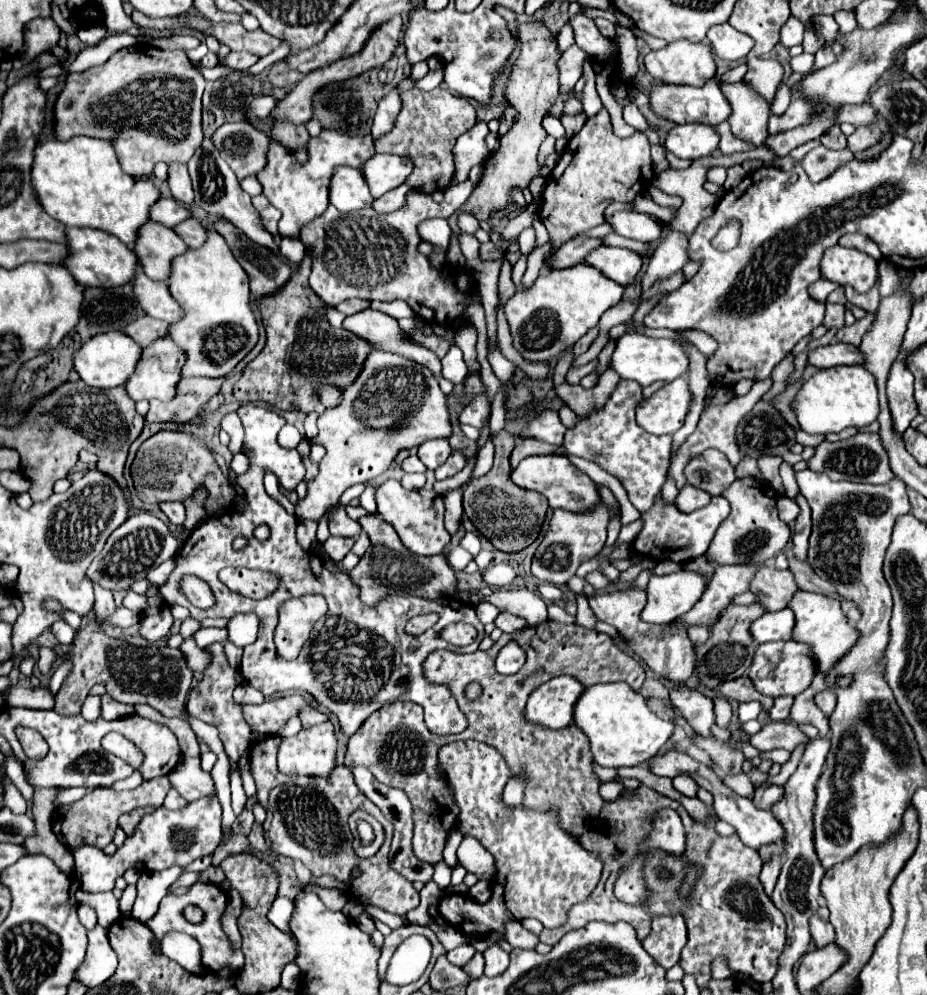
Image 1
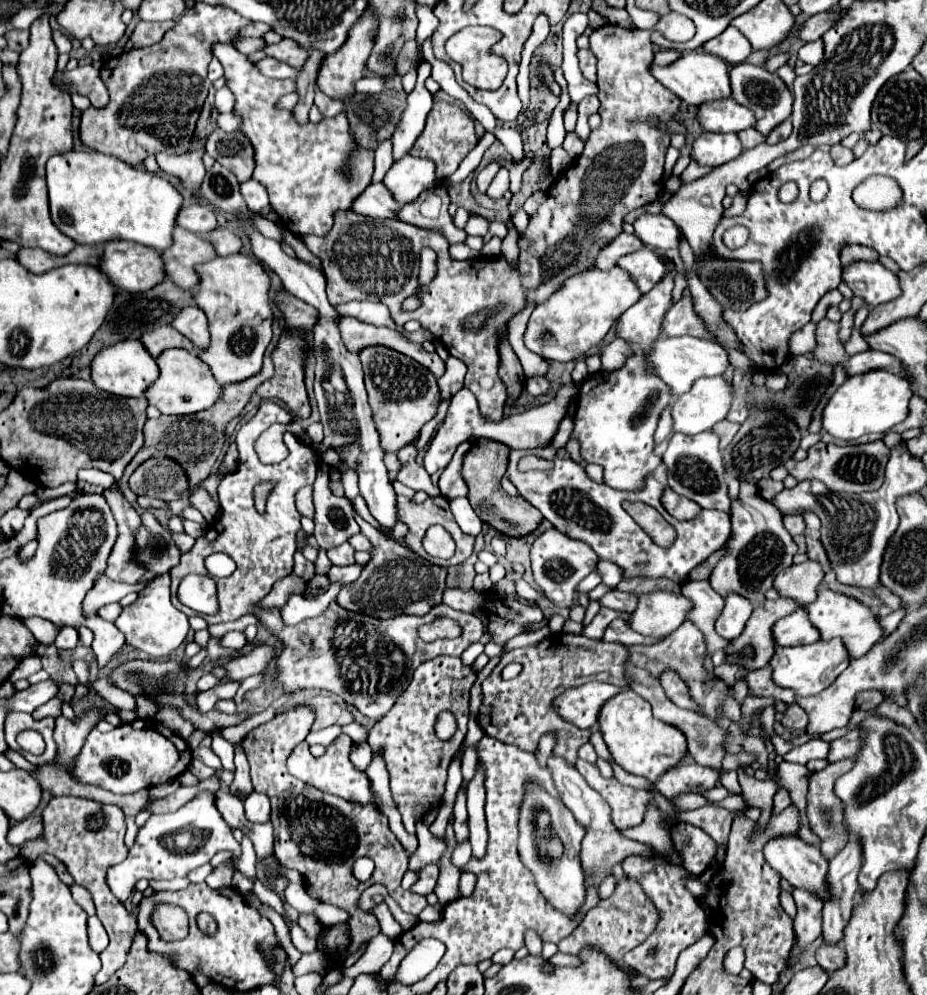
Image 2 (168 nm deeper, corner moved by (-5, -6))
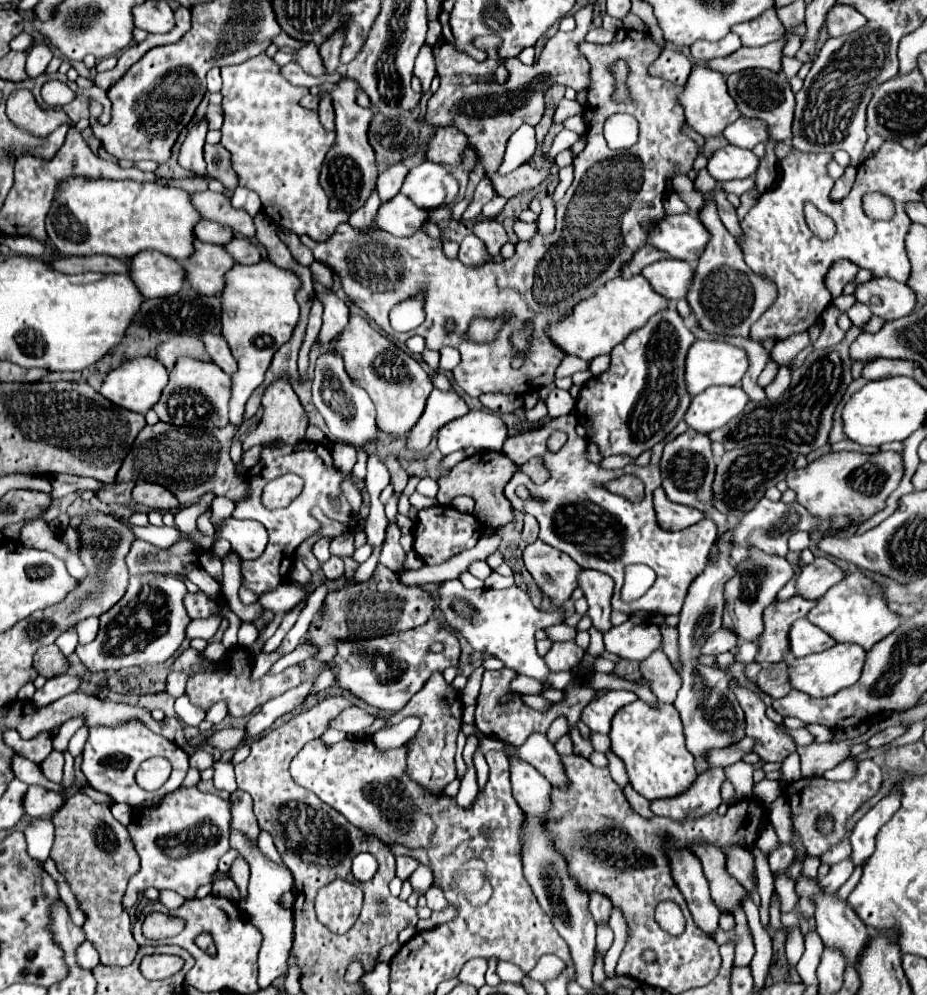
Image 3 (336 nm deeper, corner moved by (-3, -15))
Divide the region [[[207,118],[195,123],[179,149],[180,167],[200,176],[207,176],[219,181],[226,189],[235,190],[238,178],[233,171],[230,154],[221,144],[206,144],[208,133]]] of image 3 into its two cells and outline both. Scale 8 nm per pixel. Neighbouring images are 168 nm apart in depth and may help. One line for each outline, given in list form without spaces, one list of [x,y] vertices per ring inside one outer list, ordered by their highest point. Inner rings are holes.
[[[207,118],[197,121],[195,127],[187,133],[187,137],[179,149],[178,162],[180,167],[191,173],[194,172],[198,176],[206,174],[204,145],[208,133],[207,125]]]
[[[205,144],[204,159],[207,176],[219,181],[226,189],[235,190],[238,187],[238,178],[233,171],[230,154],[221,144]]]

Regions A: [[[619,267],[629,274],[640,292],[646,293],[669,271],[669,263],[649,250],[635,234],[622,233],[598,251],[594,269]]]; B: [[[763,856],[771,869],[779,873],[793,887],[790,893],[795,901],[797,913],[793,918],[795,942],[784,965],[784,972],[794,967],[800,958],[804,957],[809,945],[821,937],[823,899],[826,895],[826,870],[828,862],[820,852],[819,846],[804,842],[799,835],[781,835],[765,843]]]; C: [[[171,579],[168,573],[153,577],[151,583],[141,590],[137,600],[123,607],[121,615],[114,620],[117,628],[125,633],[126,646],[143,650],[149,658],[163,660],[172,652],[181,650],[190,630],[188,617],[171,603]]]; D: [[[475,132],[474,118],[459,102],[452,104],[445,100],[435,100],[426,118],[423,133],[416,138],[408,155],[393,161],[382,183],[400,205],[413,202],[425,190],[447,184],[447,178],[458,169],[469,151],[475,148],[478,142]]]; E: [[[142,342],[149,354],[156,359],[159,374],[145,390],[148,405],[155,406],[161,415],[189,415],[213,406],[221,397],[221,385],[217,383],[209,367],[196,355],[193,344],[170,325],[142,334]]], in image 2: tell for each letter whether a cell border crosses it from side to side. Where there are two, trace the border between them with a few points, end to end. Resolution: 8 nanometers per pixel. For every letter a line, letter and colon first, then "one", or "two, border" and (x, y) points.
A: two, border (645, 246), (621, 256), (616, 261), (616, 266)
B: two, border (793, 887), (799, 886), (812, 890), (822, 899)
C: one
D: two, border (408, 155), (430, 159), (434, 165), (435, 181), (439, 185)
E: two, border (194, 351), (181, 347), (169, 347), (164, 349), (155, 358)

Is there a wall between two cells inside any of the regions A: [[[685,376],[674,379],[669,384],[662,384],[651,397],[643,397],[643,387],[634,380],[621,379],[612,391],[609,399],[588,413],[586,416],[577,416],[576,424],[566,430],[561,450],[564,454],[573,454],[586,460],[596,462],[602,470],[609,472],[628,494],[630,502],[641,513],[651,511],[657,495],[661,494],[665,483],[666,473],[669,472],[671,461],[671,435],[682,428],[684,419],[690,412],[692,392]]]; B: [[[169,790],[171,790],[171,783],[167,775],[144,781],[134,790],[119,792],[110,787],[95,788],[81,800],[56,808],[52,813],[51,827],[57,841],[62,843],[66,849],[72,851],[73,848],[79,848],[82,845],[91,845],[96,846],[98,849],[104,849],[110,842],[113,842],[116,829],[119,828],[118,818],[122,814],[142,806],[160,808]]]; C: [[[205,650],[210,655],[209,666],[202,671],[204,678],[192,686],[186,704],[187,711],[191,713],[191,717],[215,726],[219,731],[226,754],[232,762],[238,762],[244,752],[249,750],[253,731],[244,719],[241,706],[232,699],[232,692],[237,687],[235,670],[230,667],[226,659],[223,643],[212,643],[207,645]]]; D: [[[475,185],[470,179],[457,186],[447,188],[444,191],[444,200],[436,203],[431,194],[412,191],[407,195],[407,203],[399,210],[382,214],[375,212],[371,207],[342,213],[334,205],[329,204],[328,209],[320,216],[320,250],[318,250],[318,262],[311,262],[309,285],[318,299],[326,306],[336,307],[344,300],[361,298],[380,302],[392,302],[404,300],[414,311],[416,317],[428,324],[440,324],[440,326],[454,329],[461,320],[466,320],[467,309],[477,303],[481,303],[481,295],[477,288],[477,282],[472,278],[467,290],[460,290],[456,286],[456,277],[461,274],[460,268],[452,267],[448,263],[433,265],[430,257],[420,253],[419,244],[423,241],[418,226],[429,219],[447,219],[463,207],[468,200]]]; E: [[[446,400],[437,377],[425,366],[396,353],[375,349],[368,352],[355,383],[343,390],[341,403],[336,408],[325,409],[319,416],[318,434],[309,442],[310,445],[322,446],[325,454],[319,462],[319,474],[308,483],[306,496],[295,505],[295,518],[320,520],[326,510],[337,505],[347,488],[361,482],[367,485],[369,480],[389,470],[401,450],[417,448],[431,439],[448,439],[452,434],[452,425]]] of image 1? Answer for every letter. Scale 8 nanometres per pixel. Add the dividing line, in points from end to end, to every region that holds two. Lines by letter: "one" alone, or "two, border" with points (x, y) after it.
A: two, border (644, 398), (635, 410), (636, 422), (651, 433), (670, 435)
B: one
C: one
D: one
E: one

